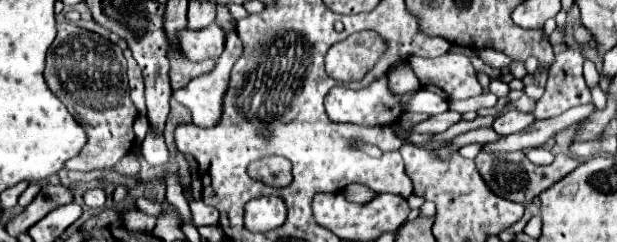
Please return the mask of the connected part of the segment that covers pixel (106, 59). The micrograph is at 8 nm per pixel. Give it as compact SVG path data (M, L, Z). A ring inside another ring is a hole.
M58 23L58 37L52 43L44 71L50 91L66 105L72 117L86 131L86 145L66 163L72 171L94 171L114 167L136 144L133 122L138 115L128 93L126 59L112 41L80 29L74 23Z

